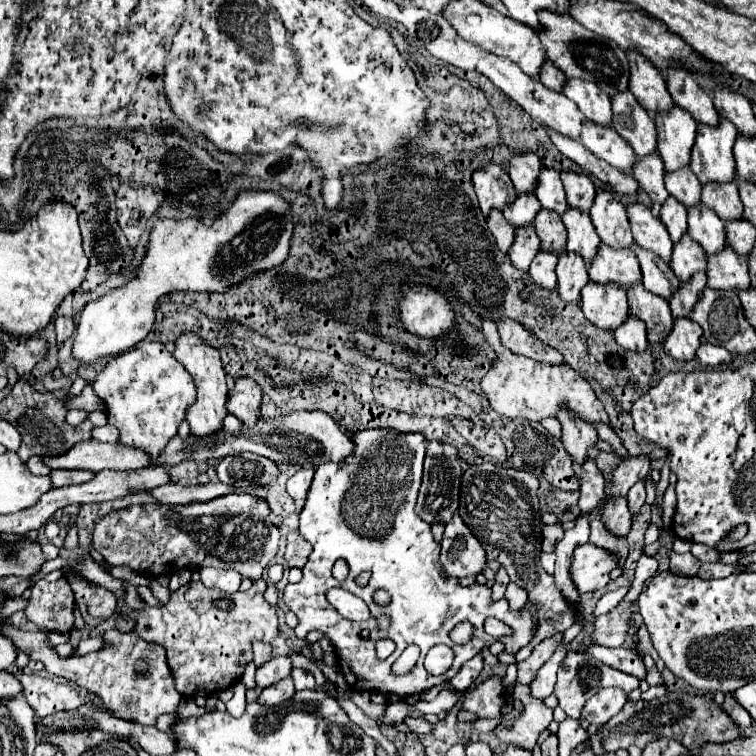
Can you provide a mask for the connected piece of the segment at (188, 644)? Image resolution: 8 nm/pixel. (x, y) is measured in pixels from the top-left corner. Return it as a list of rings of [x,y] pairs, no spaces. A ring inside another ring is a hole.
[[[264,579],[254,581],[248,591],[238,591],[234,595],[222,595],[216,589],[206,589],[200,581],[188,583],[178,591],[170,593],[170,601],[152,607],[142,601],[142,609],[122,607],[122,615],[134,621],[134,633],[144,641],[158,643],[166,647],[168,665],[174,673],[176,689],[186,699],[212,697],[224,689],[234,687],[246,665],[254,659],[252,643],[272,643],[280,635],[278,607],[264,599],[268,583]],[[218,599],[232,601],[232,609],[224,611],[216,607]]]

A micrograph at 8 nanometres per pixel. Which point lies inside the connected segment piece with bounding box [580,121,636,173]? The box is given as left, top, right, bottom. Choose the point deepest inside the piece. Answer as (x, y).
(604, 143)

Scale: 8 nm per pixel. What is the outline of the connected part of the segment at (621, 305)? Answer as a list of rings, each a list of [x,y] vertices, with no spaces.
[[[588,283],[582,289],[582,303],[580,303],[586,319],[598,329],[618,329],[628,319],[628,299],[626,291],[618,285],[600,285]]]

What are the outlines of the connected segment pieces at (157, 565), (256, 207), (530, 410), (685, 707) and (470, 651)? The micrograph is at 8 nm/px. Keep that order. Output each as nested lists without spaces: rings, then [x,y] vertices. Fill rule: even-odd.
[[[228,493],[206,503],[188,503],[188,505],[166,505],[166,503],[132,505],[130,509],[110,513],[108,517],[96,523],[94,549],[112,567],[122,565],[148,577],[172,575],[192,567],[220,567],[220,569],[234,569],[242,577],[258,579],[262,577],[268,563],[276,557],[280,547],[280,529],[272,523],[270,513],[272,511],[268,507],[268,501],[248,493]]]
[[[246,191],[236,197],[230,211],[212,227],[196,219],[156,221],[138,279],[88,303],[78,319],[72,357],[78,363],[94,365],[104,357],[120,355],[140,343],[152,329],[158,297],[172,291],[226,291],[230,285],[256,271],[280,265],[292,237],[290,205],[278,193]]]
[[[484,319],[482,323],[484,337],[488,345],[494,349],[496,359],[490,367],[490,371],[482,377],[480,387],[486,393],[490,405],[494,411],[498,411],[504,417],[510,419],[528,419],[528,421],[542,421],[546,417],[556,417],[558,409],[566,405],[570,411],[576,411],[582,421],[588,421],[588,425],[596,423],[606,423],[610,425],[608,413],[604,405],[598,401],[594,395],[594,389],[586,379],[582,379],[570,365],[548,365],[548,363],[538,363],[522,355],[514,355],[506,347],[502,347],[496,323],[490,319]]]
[[[668,691],[662,699],[654,701],[628,701],[622,711],[612,717],[606,725],[598,729],[600,743],[606,753],[614,753],[618,749],[628,749],[630,745],[636,745],[644,749],[650,741],[658,741],[660,737],[676,737],[686,745],[692,753],[700,751],[704,743],[728,743],[740,735],[734,721],[718,709],[710,699],[682,693],[682,691]]]
[[[368,429],[358,431],[352,441],[356,443],[356,449],[344,463],[322,463],[316,469],[306,505],[300,511],[300,535],[312,543],[314,551],[302,569],[302,581],[288,583],[284,589],[286,607],[300,619],[294,629],[296,635],[306,639],[310,631],[320,631],[334,645],[336,633],[334,647],[340,655],[338,665],[346,683],[356,687],[356,691],[384,691],[398,695],[422,693],[444,679],[452,679],[468,659],[482,651],[484,645],[492,645],[496,639],[484,633],[486,617],[496,617],[512,629],[512,635],[508,635],[504,643],[508,653],[518,653],[518,649],[532,639],[532,615],[526,609],[518,613],[510,611],[506,599],[492,601],[486,585],[472,583],[468,587],[460,587],[458,579],[446,577],[438,559],[440,549],[432,537],[430,525],[424,523],[414,511],[426,453],[424,437],[420,433],[398,433],[394,429]],[[340,557],[348,561],[350,569],[344,583],[338,583],[332,577],[332,567]],[[364,571],[370,571],[372,577],[368,585],[360,587],[355,581]],[[332,587],[344,587],[360,597],[370,609],[370,619],[356,622],[340,617],[340,613],[326,599],[326,593]],[[378,589],[386,589],[390,595],[388,605],[375,604],[374,593]],[[381,613],[392,617],[392,629],[386,633],[376,625],[376,618]],[[464,619],[476,627],[476,635],[470,643],[456,645],[450,641],[448,631]],[[362,629],[370,631],[368,643],[358,639]],[[376,637],[392,639],[396,643],[396,651],[388,659],[377,659],[376,643],[380,639]],[[410,643],[420,647],[420,659],[408,674],[393,675],[393,663]],[[436,643],[446,643],[454,649],[456,657],[445,675],[431,676],[424,667],[424,659],[428,649]]]

